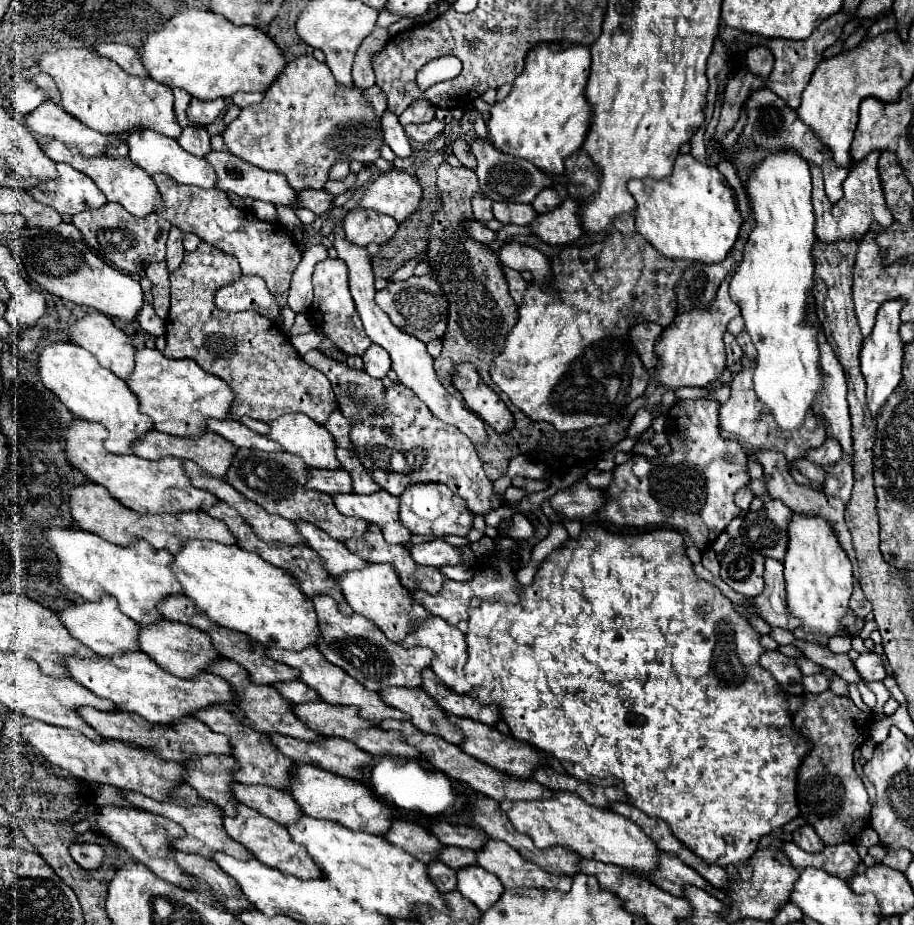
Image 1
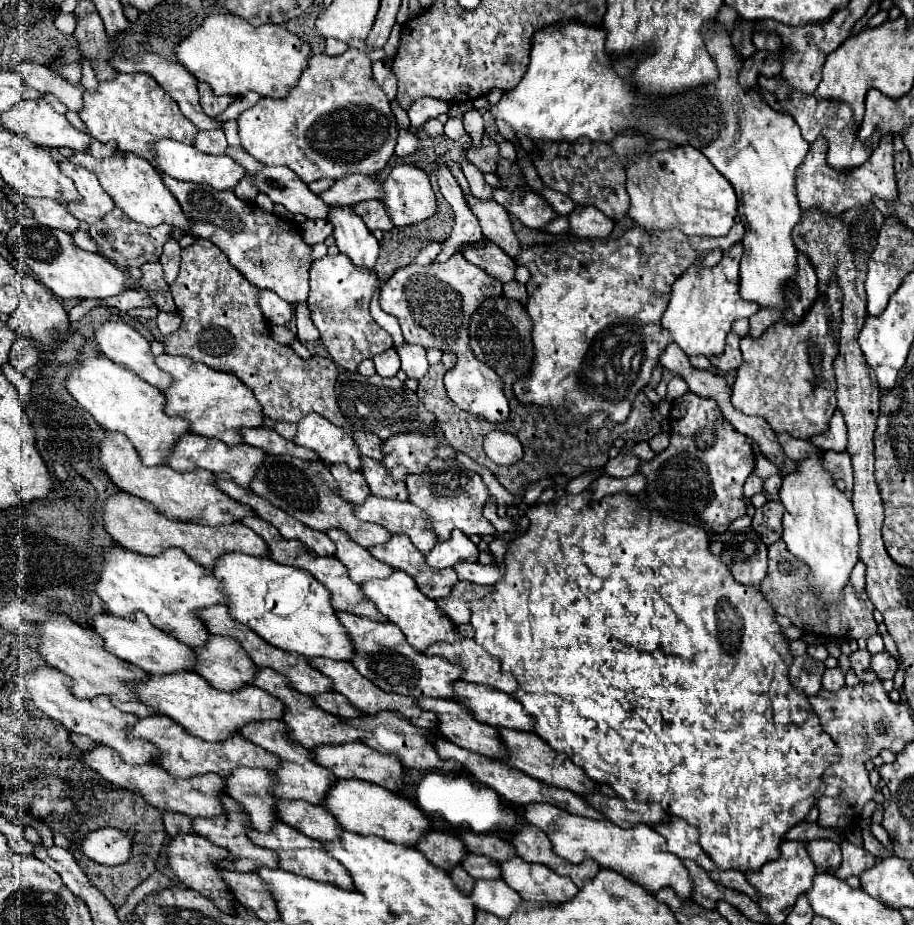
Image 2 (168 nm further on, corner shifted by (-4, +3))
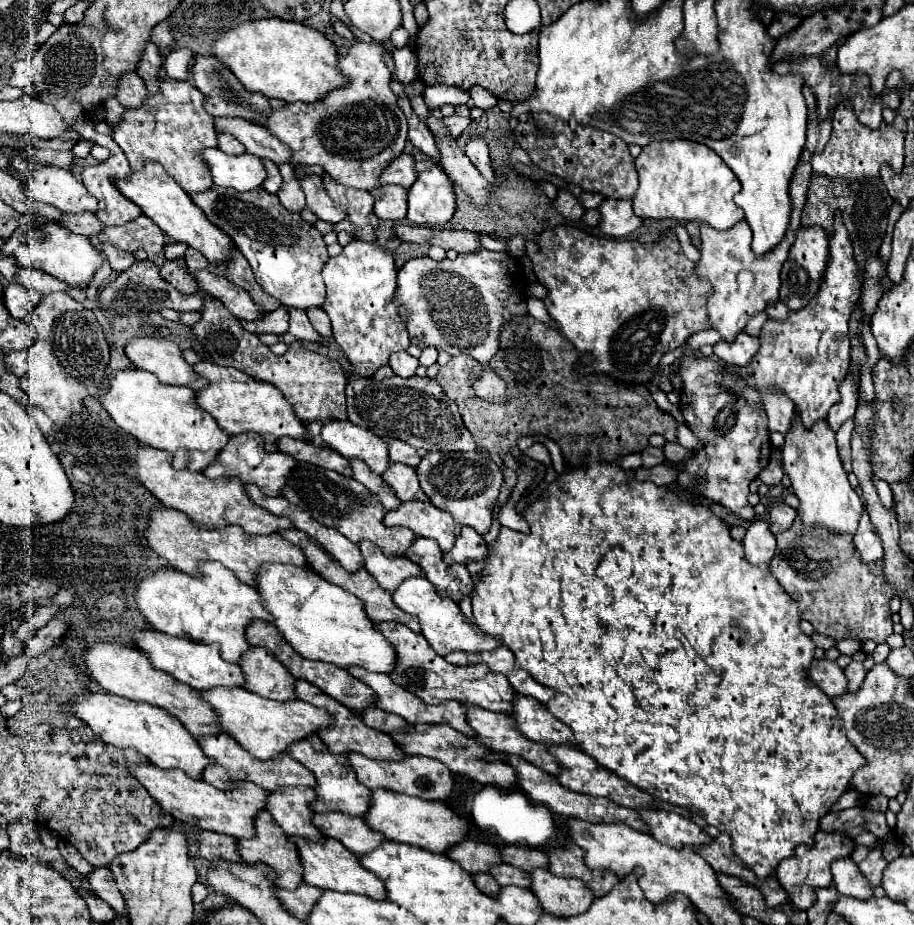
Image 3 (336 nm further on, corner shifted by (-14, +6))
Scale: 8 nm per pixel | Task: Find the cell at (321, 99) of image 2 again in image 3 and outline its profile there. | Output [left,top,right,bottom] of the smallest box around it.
[266,41,406,189]

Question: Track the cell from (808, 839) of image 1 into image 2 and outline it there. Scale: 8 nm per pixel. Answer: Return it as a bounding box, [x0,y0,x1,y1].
[808,840,842,872]

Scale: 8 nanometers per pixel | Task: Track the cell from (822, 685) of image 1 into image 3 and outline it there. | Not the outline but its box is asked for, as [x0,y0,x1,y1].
[844,661,866,693]

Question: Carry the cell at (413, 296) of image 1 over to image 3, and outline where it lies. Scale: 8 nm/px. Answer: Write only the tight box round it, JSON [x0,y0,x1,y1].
[396,251,526,403]

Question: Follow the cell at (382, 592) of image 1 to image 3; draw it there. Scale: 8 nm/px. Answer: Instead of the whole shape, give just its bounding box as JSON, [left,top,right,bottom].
[392,575,500,655]

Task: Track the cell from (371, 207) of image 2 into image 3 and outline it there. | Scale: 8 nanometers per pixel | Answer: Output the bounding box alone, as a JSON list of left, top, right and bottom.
[374,185,406,221]

